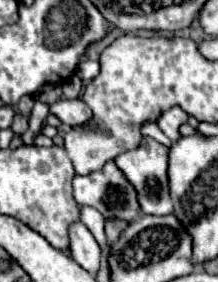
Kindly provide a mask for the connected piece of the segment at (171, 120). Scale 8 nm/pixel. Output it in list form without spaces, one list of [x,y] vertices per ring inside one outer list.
[[[170,108],[170,110],[166,110],[162,116],[160,116],[160,120],[158,120],[158,126],[160,126],[160,130],[172,140],[172,142],[176,142],[176,140],[180,140],[182,136],[180,136],[180,126],[182,124],[186,124],[188,122],[188,114],[182,110],[182,108]]]

